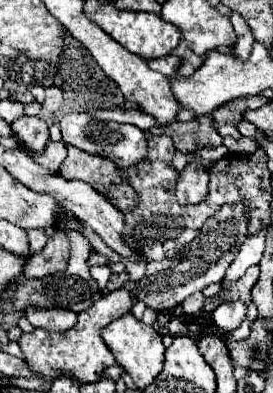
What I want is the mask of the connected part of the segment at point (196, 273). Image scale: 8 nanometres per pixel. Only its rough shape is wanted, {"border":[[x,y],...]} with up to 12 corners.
{"border":[[219,206],[179,256],[147,264],[133,298],[155,312],[225,278],[249,234]]}

